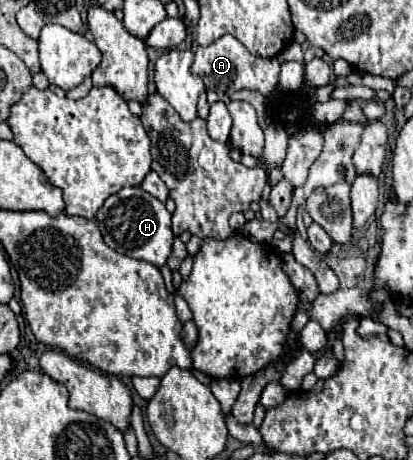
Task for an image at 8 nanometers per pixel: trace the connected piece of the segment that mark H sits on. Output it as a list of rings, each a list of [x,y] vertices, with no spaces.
[[[123,187],[121,191],[107,197],[103,207],[97,211],[99,231],[109,247],[115,251],[129,255],[133,259],[143,259],[161,267],[167,263],[173,245],[173,231],[171,231],[171,213],[165,205],[151,197],[141,187]]]

